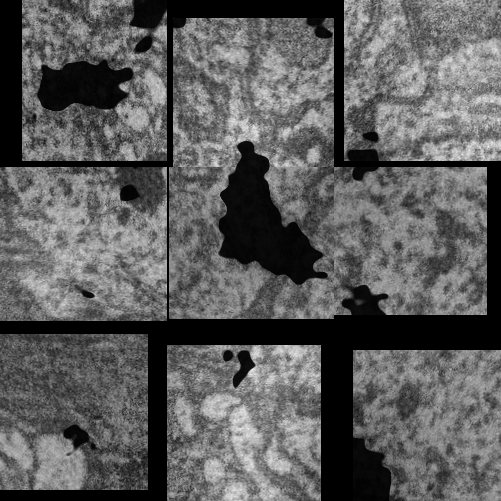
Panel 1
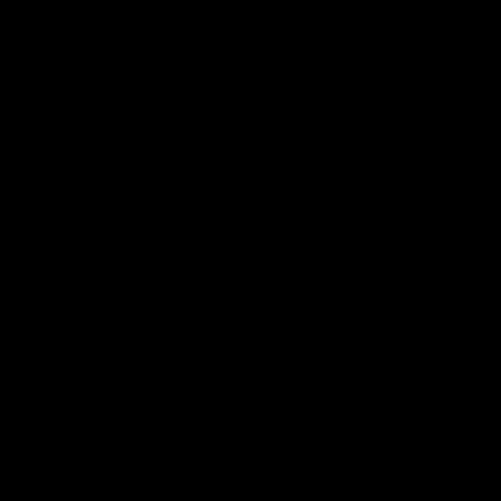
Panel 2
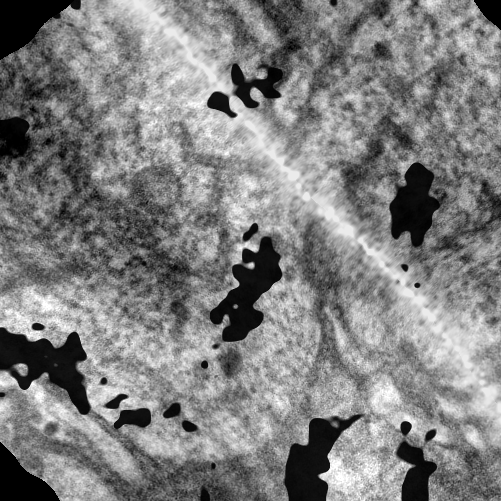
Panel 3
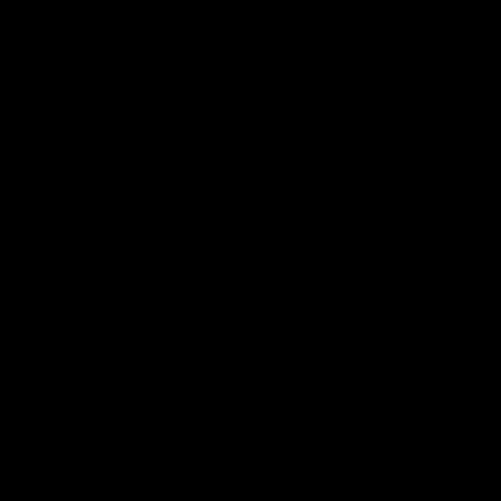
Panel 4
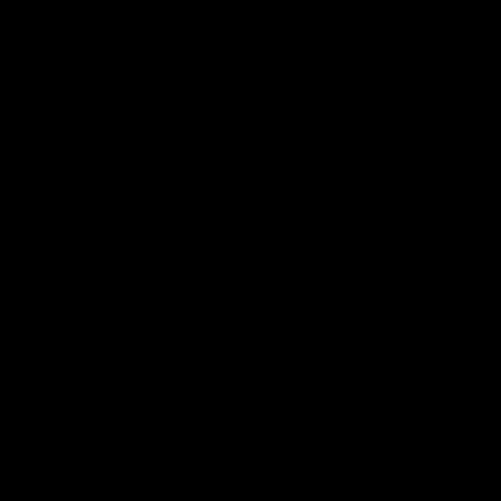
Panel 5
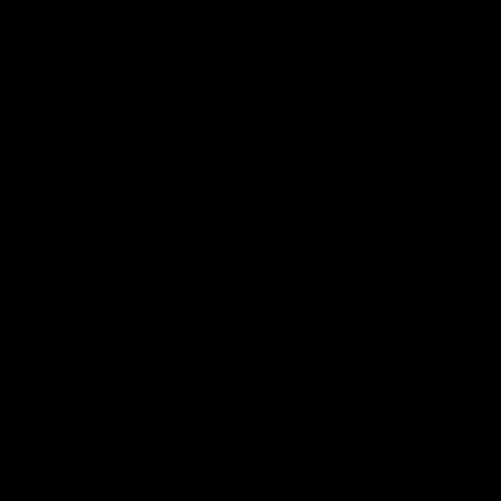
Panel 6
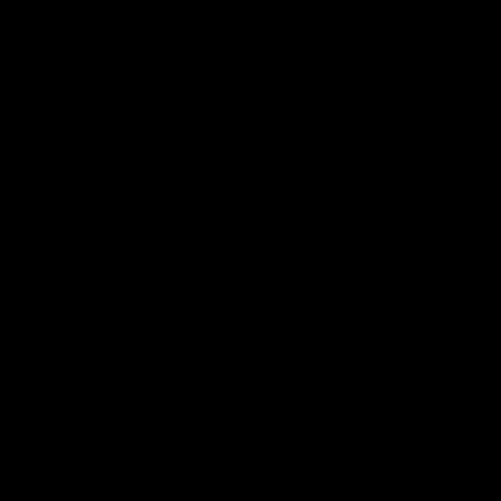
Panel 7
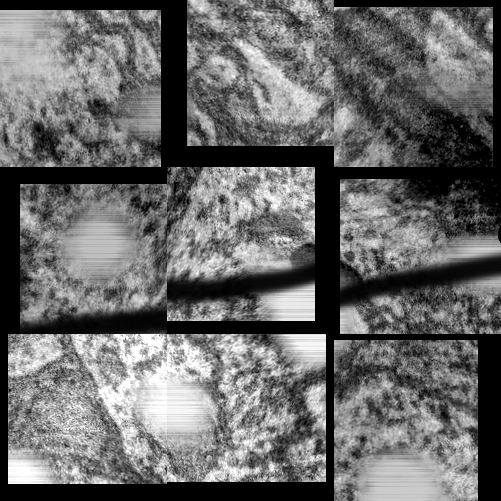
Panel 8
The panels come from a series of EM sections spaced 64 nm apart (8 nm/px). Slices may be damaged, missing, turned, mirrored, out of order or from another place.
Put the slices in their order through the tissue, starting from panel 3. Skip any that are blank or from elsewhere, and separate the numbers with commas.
3, 1, 8

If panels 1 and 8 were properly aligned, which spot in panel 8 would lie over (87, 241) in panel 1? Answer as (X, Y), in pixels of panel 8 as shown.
(378, 224)

